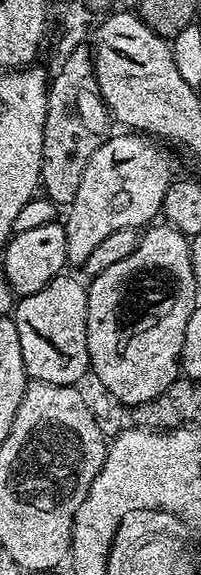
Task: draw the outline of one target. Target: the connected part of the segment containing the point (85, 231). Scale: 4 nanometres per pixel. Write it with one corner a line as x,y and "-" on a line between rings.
144,133
121,134
125,135
110,134
105,143
99,145
95,153
91,153
91,161
87,161
87,169
83,169
83,181
79,181
79,193
75,193
75,201
68,204
69,216
66,219
64,216
63,226
70,264
85,264
87,257
95,250
95,245
99,245
99,241
104,241
110,233
115,233
115,229
141,229
152,224
156,220
153,218
161,215
163,197
175,178
173,167
169,164
169,155
160,147
160,142
154,141

